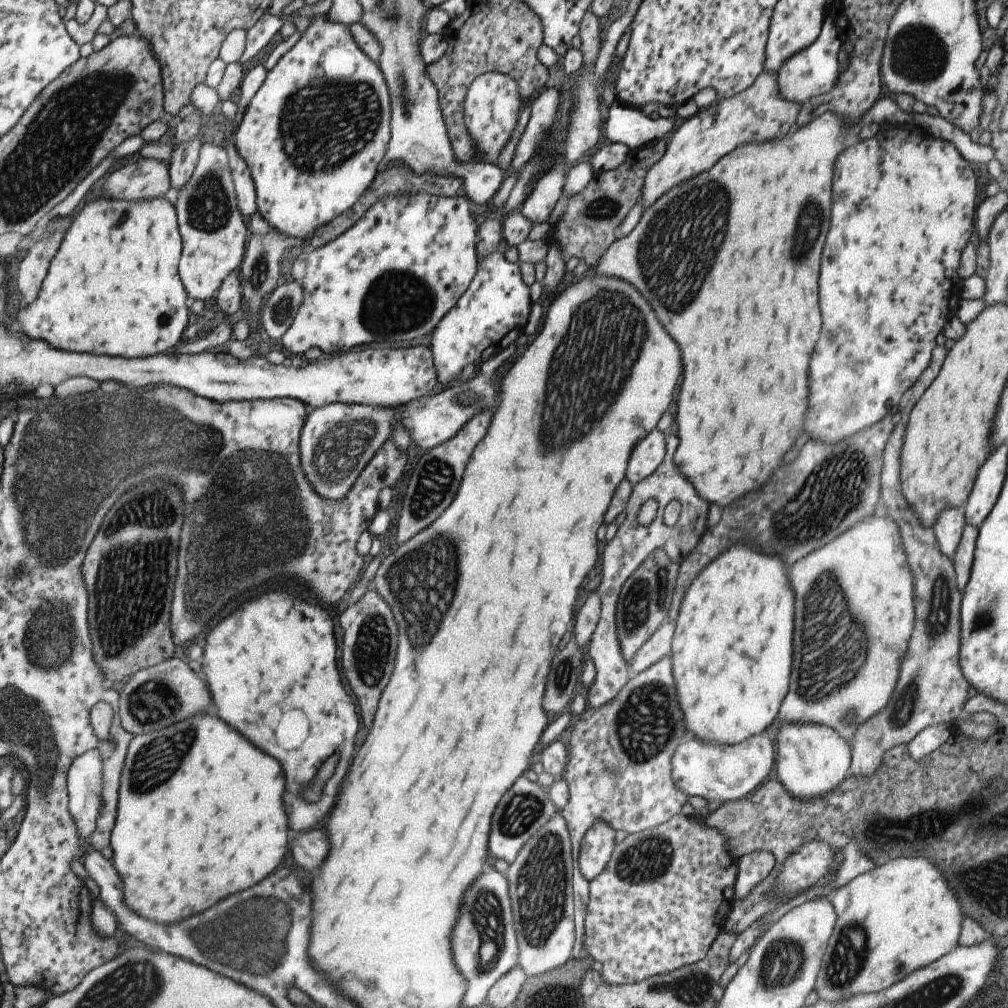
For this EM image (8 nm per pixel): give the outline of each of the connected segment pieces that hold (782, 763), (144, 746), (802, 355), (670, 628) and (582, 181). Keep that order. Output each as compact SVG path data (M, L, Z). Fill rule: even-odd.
M806 722L806 724L776 725L772 730L778 742L776 757L776 778L792 798L814 800L832 794L840 782L849 776L851 766L851 744L836 730Z
M196 714L192 718L186 718L178 724L168 726L164 730L136 736L130 742L127 752L128 756L124 758L118 790L116 820L110 838L113 853L110 860L122 878L122 896L124 896L124 906L128 906L128 910L133 910L142 918L147 918L152 922L170 926L186 916L198 914L198 912L214 906L218 900L238 892L238 890L258 884L262 878L266 878L270 872L274 872L280 866L280 862L284 860L284 856L288 852L288 814L286 814L284 798L282 798L284 790L286 790L286 778L284 778L284 772L282 772L282 766L278 764L278 760L264 754L252 742L246 742L238 732L234 732L232 726L228 726L218 716L212 716L212 714Z
M826 112L812 122L801 126L790 134L770 140L770 142L754 142L744 144L720 158L716 166L712 166L708 172L690 178L688 182L682 182L680 186L671 188L660 196L652 206L645 208L640 222L632 232L624 237L618 237L602 255L597 266L592 269L597 276L624 278L636 290L648 300L648 304L654 308L658 320L668 330L668 334L676 340L676 344L682 350L684 358L684 380L678 394L678 416L676 426L680 434L680 446L674 454L674 464L684 475L684 478L694 484L698 496L707 500L709 504L716 504L720 508L726 508L726 504L736 498L744 496L750 490L758 490L772 472L780 466L782 456L786 450L796 442L796 438L802 432L804 426L804 414L806 414L806 396L808 396L808 362L810 352L814 352L818 334L820 334L820 308L818 308L818 272L820 272L820 254L824 248L824 240L830 226L830 204L832 204L832 174L838 154L846 148L846 140L852 134L860 132L858 122L846 124L840 116Z
M666 620L666 623L656 629L656 632L644 642L644 646L636 652L632 662L628 665L634 672L642 672L655 662L671 656L670 648L675 631L675 623Z
M588 161L572 165L568 168L562 196L560 196L560 200L556 202L556 208L552 210L552 214L550 214L550 218L547 220L551 226L558 222L561 215L566 211L569 198L584 190L592 179L593 174L593 167Z

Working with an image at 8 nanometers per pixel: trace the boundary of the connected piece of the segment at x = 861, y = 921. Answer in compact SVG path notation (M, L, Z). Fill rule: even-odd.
M902 858L889 860L875 866L850 884L838 888L830 896L836 911L836 924L822 958L822 970L819 969L816 990L818 1000L824 1002L842 1002L854 994L882 992L890 986L904 980L919 968L932 964L958 946L962 932L962 906L948 890L946 879L940 876L940 869L928 858Z

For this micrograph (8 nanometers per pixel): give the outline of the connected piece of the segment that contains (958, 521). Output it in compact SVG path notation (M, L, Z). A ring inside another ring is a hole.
M963 507L960 508L948 508L948 510L942 510L936 518L936 524L934 528L934 534L938 540L938 546L940 550L951 561L956 556L956 551L960 540L962 538L962 532L964 532L965 526L965 512Z

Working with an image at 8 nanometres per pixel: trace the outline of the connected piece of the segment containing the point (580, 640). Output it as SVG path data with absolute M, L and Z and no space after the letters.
M590 592L584 600L584 604L578 610L576 616L576 624L574 624L574 640L578 644L578 648L582 652L586 652L592 634L598 626L600 620L600 613L602 610L602 600L600 600L600 592Z

